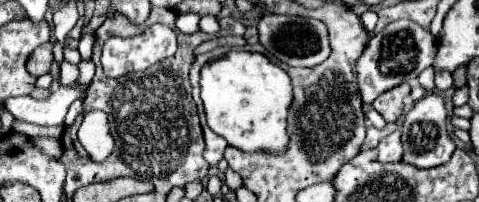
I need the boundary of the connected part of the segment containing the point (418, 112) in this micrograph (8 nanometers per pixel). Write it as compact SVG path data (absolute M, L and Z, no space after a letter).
M429 93L423 99L419 99L405 115L403 121L403 161L411 163L421 169L429 167L439 167L447 163L455 151L455 143L447 133L447 111L445 111L445 101L437 93Z

